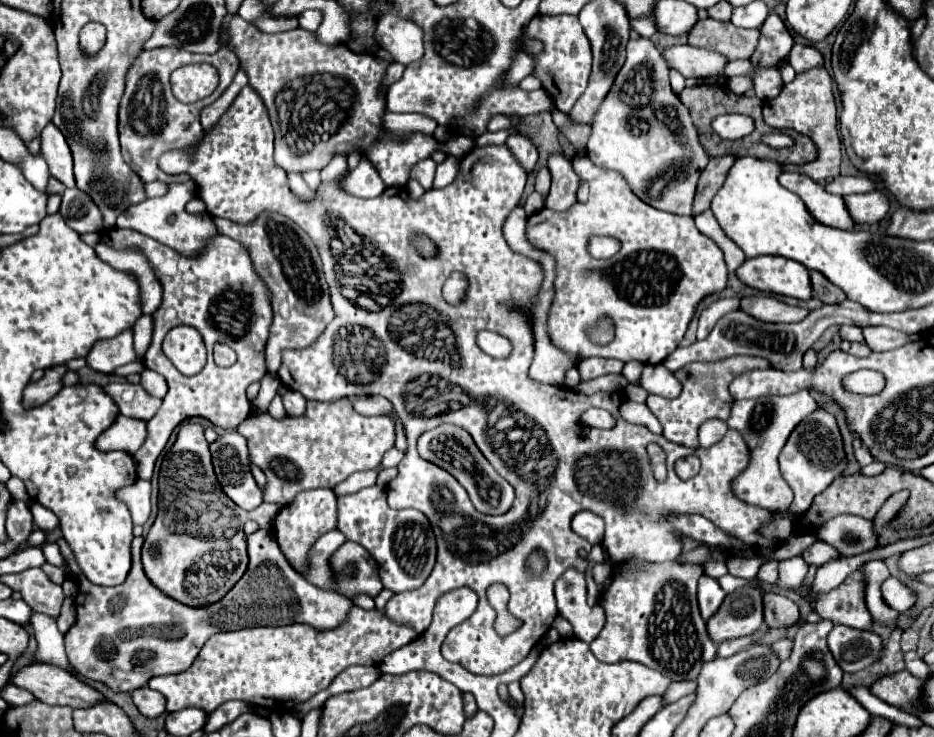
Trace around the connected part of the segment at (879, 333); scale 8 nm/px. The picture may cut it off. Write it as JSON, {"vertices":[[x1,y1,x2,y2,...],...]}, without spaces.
{"vertices":[[864,327,862,335,872,351,890,351,908,343,908,335,888,327]]}

